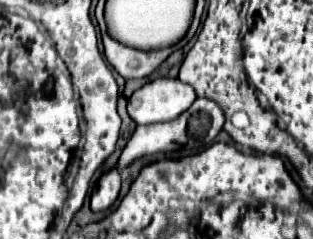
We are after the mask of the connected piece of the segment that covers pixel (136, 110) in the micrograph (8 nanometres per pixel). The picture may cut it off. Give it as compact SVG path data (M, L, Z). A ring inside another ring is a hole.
M156 78L146 82L128 100L128 114L136 124L156 124L178 118L192 106L196 92L178 78Z

